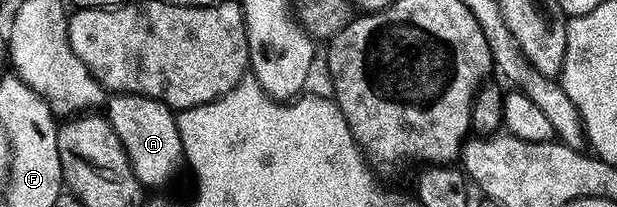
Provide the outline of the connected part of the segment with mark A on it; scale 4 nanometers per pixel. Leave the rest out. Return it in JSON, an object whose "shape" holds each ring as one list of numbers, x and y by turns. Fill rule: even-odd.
{"shape":[[112,94,107,98,108,121,114,126,141,185,151,189,166,183,179,170,180,164,182,168,185,163,173,109,167,108,161,100,152,100,148,96]]}

